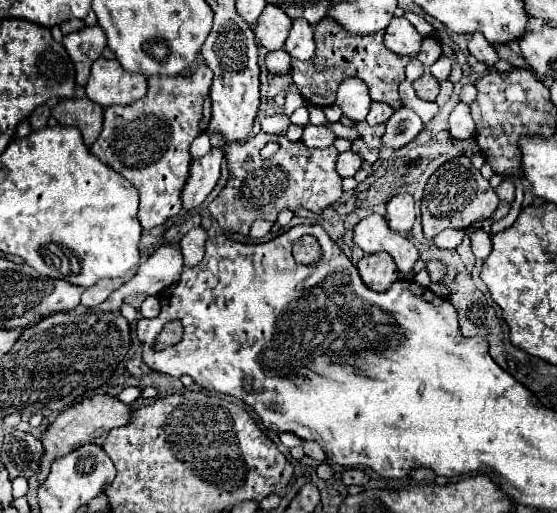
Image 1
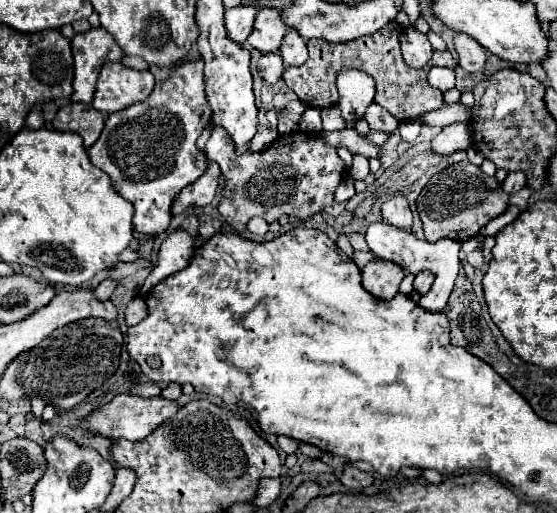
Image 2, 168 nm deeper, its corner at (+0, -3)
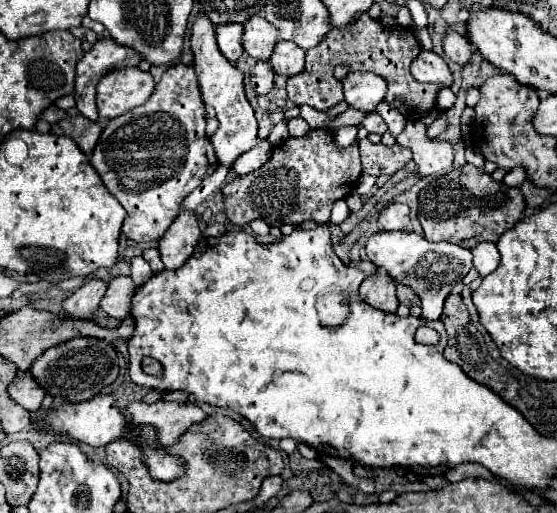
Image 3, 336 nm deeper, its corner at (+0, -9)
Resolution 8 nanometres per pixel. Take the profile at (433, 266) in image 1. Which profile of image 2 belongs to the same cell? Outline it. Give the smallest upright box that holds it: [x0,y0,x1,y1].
[415,271,435,293]

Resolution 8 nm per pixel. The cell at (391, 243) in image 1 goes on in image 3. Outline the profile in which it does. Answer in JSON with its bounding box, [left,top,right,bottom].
[365,231,473,321]

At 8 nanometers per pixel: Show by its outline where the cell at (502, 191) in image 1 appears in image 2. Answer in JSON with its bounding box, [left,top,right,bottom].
[501,171,525,193]

